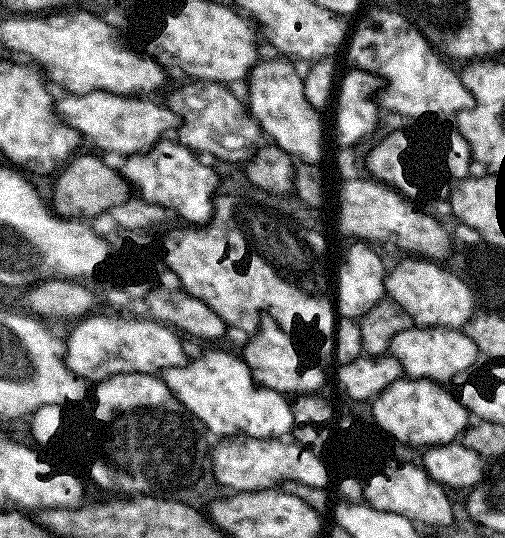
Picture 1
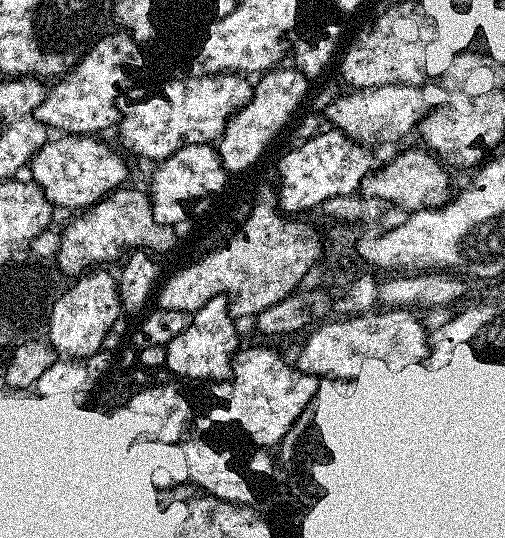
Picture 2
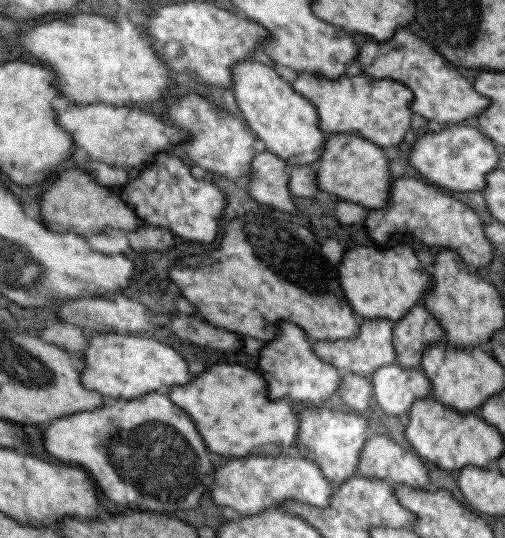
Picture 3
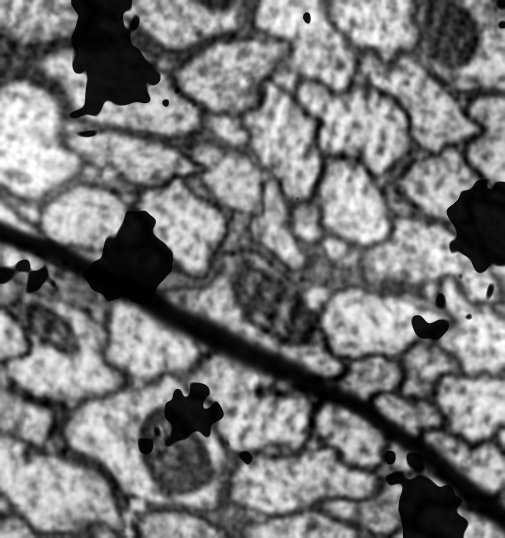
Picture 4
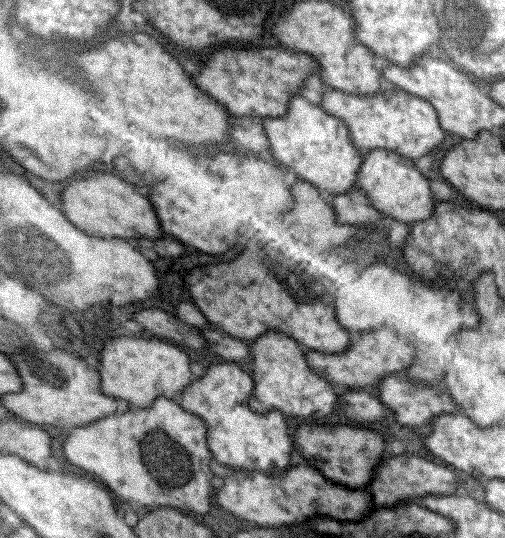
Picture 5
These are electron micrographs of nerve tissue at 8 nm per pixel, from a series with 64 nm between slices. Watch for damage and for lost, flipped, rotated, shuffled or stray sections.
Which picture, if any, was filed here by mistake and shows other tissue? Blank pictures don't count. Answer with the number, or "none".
none

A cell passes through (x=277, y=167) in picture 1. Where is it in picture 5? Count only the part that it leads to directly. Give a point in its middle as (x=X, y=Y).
(x=308, y=220)

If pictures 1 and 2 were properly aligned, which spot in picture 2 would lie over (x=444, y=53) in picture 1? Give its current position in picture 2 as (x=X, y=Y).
(x=66, y=68)

